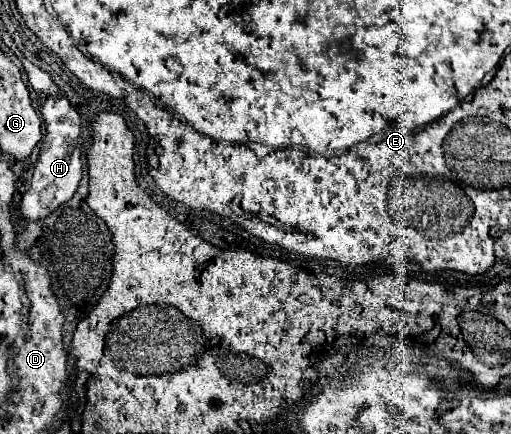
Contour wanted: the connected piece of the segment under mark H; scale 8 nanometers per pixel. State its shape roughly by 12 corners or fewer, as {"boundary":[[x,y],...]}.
{"boundary":[[22,61],[44,119],[22,217],[70,201],[82,177],[80,115]]}

